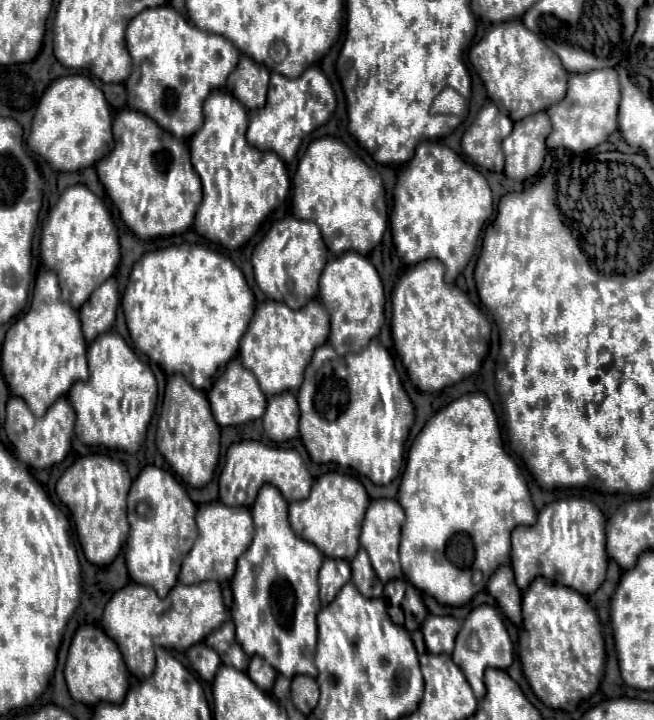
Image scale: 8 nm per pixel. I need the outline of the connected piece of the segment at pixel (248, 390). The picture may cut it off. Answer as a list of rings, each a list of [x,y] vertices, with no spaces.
[[[232,359],[228,363],[226,371],[216,379],[216,383],[212,385],[212,389],[208,393],[208,401],[210,401],[210,407],[212,407],[214,419],[218,421],[220,427],[242,425],[242,423],[254,421],[258,417],[262,417],[264,409],[266,409],[266,397],[260,391],[254,373],[248,371],[248,369],[244,369],[238,359]]]

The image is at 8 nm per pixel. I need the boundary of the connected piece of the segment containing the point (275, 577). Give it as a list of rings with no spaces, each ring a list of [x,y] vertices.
[[[264,485],[260,489],[254,505],[252,505],[252,517],[254,517],[254,539],[248,547],[248,551],[238,559],[236,575],[232,579],[232,621],[236,625],[236,641],[242,645],[242,649],[252,657],[260,655],[264,657],[278,673],[284,677],[294,675],[318,675],[314,657],[316,657],[316,615],[320,611],[320,599],[318,599],[318,571],[324,561],[322,553],[316,549],[316,545],[300,539],[292,527],[288,525],[288,501],[284,501],[282,493],[274,485]]]

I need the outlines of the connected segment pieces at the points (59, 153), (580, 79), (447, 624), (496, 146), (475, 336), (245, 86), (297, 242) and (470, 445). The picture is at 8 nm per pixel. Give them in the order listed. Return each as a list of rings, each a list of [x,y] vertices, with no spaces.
[[[84,75],[56,79],[38,103],[26,143],[56,171],[78,171],[92,167],[100,161],[100,157],[108,155],[114,145],[112,109],[106,103],[104,93],[92,83],[90,77]]]
[[[616,66],[582,73],[582,75],[580,73],[570,75],[566,97],[548,109],[548,117],[552,121],[552,133],[546,141],[548,149],[564,147],[574,153],[582,153],[604,143],[606,137],[614,129],[618,129],[616,113],[618,113],[620,98],[620,76]]]
[[[428,615],[422,625],[426,649],[430,653],[452,653],[458,631],[460,631],[460,623],[454,617]]]
[[[494,103],[486,105],[462,137],[462,151],[478,167],[502,173],[504,153],[502,141],[511,133],[513,121],[502,114]]]
[[[436,259],[420,261],[418,265],[406,269],[392,291],[392,341],[394,349],[402,359],[402,365],[408,371],[410,381],[426,393],[436,393],[444,387],[450,387],[464,377],[476,373],[482,365],[482,359],[488,353],[490,343],[490,323],[486,315],[470,301],[470,297],[456,285],[444,281],[444,265]]]
[[[242,55],[238,67],[232,71],[232,77],[228,77],[230,93],[246,105],[246,109],[258,109],[266,103],[268,75],[270,73],[264,65],[252,61],[248,55]]]
[[[286,217],[270,227],[266,237],[256,245],[252,267],[258,287],[274,301],[286,303],[290,309],[300,309],[318,295],[318,279],[326,263],[326,249],[316,223]]]
[[[468,393],[430,417],[408,451],[398,501],[406,513],[400,539],[400,563],[406,579],[438,603],[452,607],[466,605],[486,587],[486,579],[496,567],[508,563],[512,529],[536,521],[526,481],[502,445],[494,409],[484,393]]]

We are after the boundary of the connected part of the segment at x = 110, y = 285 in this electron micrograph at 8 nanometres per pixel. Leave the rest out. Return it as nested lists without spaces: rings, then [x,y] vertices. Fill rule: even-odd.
[[[112,277],[106,283],[102,283],[80,309],[82,331],[88,343],[114,325],[116,307],[118,307],[118,289],[116,279]]]

